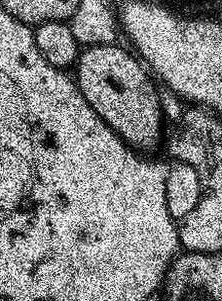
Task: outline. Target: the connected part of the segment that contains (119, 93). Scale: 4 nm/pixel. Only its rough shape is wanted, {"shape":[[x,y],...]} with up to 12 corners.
{"shape":[[123,44],[86,45],[74,80],[127,145],[164,133],[161,90]]}

